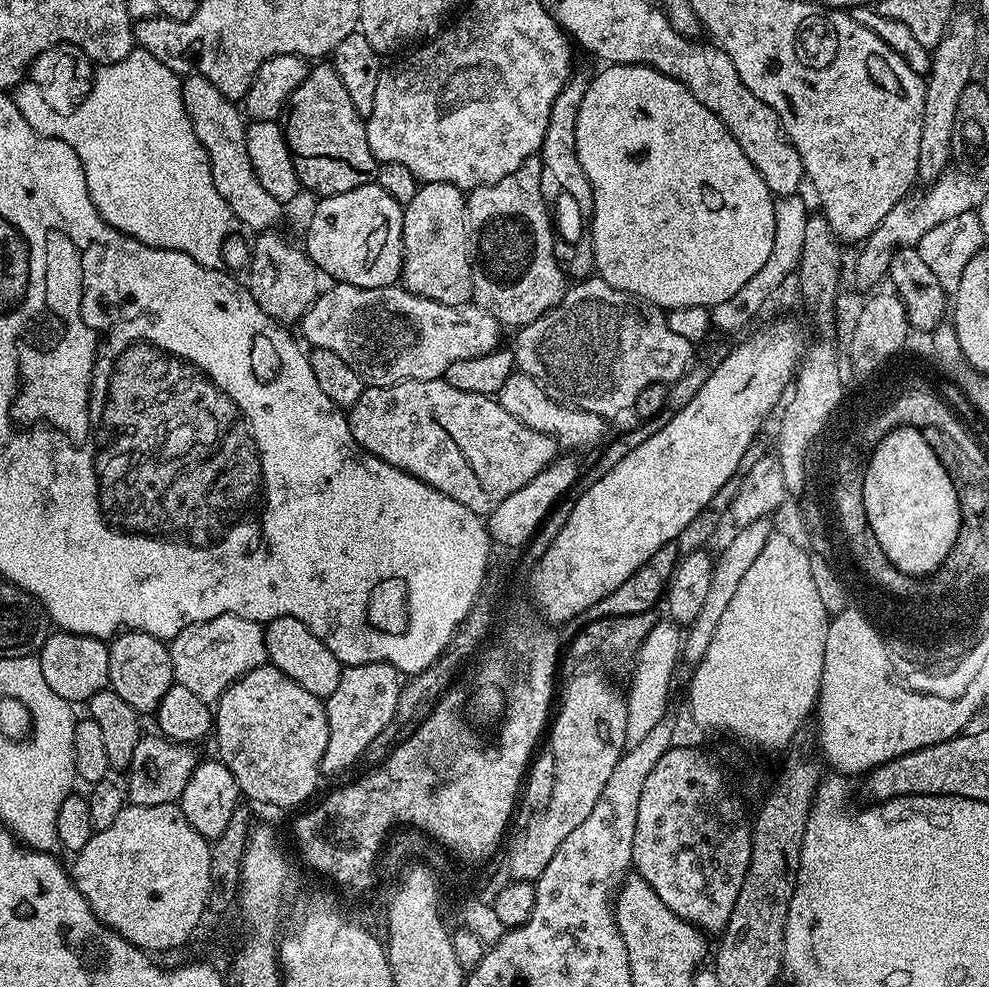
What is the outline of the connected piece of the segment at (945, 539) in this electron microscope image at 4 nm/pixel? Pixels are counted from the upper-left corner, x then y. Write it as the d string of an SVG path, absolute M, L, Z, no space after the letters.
M895 428L871 452L873 462L870 473L865 474L868 484L863 487L863 502L868 506L868 513L875 525L877 536L880 536L880 543L884 544L888 554L901 568L920 572L927 577L947 560L959 534L959 500L950 474L935 456L929 437L918 428Z

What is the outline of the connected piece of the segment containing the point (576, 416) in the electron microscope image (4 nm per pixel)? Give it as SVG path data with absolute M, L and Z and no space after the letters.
M514 370L510 374L510 378L506 378L506 382L502 382L502 390L498 394L498 399L502 410L506 410L506 414L514 414L514 418L518 418L518 422L522 422L539 432L544 432L547 436L553 436L561 449L576 450L572 448L592 448L604 436L605 417L583 412L577 408L569 408L567 404L560 404L557 400L550 399L542 388L534 382L534 378L530 378L522 371Z

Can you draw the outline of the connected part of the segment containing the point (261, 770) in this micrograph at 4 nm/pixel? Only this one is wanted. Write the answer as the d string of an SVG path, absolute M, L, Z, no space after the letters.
M265 662L236 680L220 695L214 705L215 736L220 747L220 763L234 774L241 793L249 801L273 804L276 808L292 808L310 799L316 792L316 783L322 779L320 763L326 754L328 741L328 710L321 697L310 694L310 690L302 690L294 678L286 678L282 670Z

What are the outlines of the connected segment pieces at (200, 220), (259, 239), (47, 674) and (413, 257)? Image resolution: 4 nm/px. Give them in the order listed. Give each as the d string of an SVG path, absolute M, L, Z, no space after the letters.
M133 47L126 58L95 69L92 92L82 106L70 113L59 111L49 104L42 90L38 90L30 78L16 85L11 98L22 118L26 118L38 134L58 138L71 146L74 154L78 154L86 174L88 196L100 217L111 228L155 248L178 250L207 268L223 265L222 246L234 232L234 217L230 206L214 186L208 151L202 142L198 142L192 117L184 105L181 77L170 70L170 66L162 66L162 62L158 62L158 58L145 48Z
M275 231L259 233L251 245L251 264L246 269L248 293L262 306L267 316L281 322L299 321L311 304L316 301L318 269L299 243L287 244Z
M53 631L40 648L38 659L42 666L42 678L46 678L50 690L73 706L79 705L79 700L80 703L87 702L91 696L109 687L110 654L108 644L101 637Z
M446 182L421 183L414 198L410 198L410 202L403 205L403 209L404 264L400 267L403 287L422 298L442 302L446 306L469 303L472 300L472 254L468 242L465 193Z

